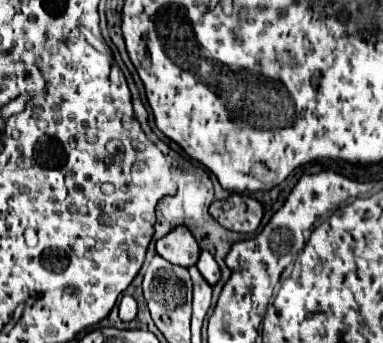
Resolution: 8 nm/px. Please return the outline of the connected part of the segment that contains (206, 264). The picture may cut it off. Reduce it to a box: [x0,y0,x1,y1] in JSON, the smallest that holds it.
[196,251,220,285]

